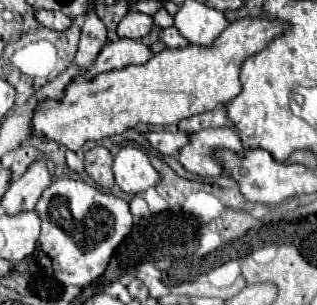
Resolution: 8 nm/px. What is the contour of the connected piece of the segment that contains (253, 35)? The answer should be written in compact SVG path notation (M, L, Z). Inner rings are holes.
M240 18L218 36L210 48L186 46L178 50L162 50L140 66L124 68L122 72L106 72L94 80L78 80L66 88L62 100L44 100L38 104L32 130L48 140L64 144L78 152L86 140L102 140L112 134L122 134L136 124L176 124L182 118L214 110L234 100L240 90L240 66L248 56L258 54L270 40L284 34L284 20Z

